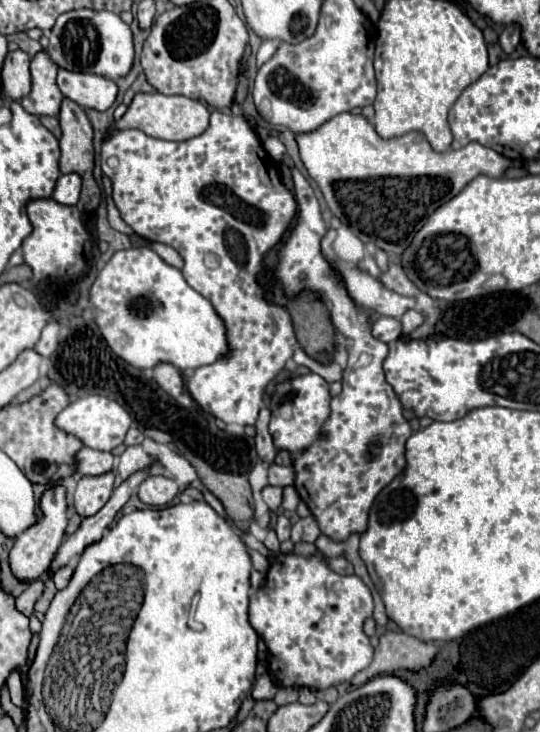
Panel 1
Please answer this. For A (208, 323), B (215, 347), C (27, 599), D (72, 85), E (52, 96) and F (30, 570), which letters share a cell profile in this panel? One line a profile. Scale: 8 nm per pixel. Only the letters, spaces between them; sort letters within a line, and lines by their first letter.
A B
C
D
E
F

